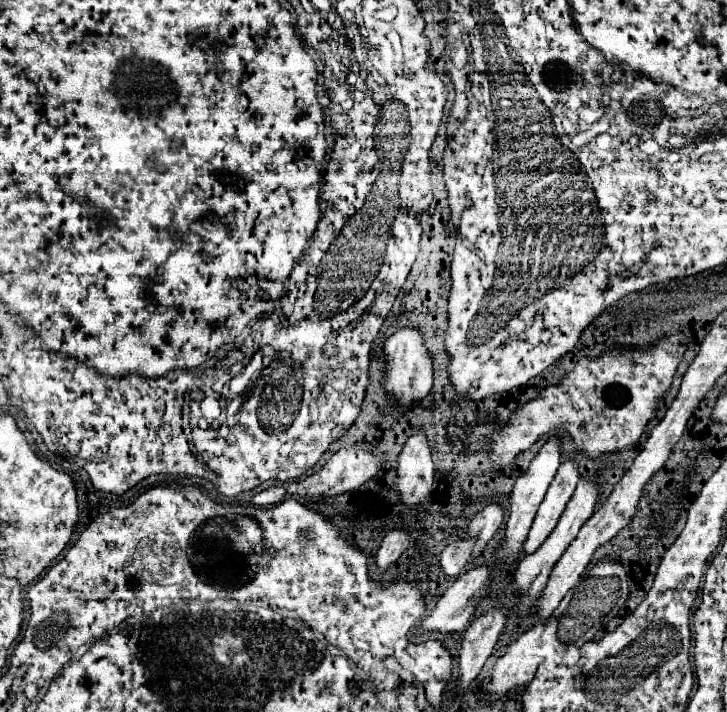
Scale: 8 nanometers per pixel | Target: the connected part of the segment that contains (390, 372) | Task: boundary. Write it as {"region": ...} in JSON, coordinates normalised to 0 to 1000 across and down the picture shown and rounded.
{"region":[[[560,455],[549,461],[532,480],[530,480],[530,500],[532,500],[532,528],[530,528],[530,548],[543,556],[549,565],[549,576],[557,576],[563,567],[585,559],[596,542],[596,500],[585,486],[585,475],[576,458]]]}

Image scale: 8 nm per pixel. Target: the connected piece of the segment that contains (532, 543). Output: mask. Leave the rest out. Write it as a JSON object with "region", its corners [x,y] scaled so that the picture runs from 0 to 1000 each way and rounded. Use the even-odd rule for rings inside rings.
{"region":[[[777,646],[769,654],[769,660],[766,660],[766,666],[763,666],[763,671],[758,677],[758,683],[755,683],[755,688],[750,694],[750,702],[744,705],[744,711],[739,716],[736,733],[733,733],[730,744],[728,744],[728,753],[725,753],[722,764],[719,764],[719,772],[725,778],[733,775],[733,772],[739,772],[739,767],[766,739],[766,730],[774,722],[783,699],[788,697],[794,677],[796,677],[794,649],[791,646]]]}

